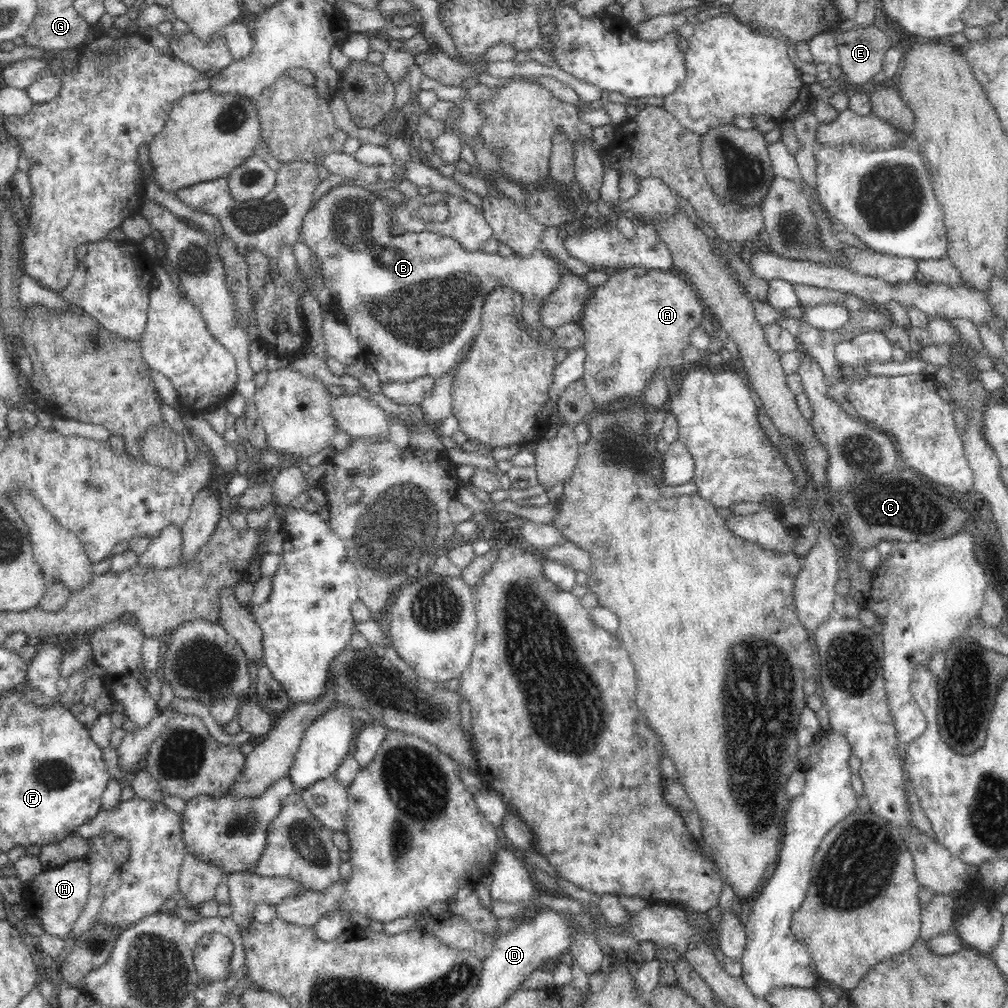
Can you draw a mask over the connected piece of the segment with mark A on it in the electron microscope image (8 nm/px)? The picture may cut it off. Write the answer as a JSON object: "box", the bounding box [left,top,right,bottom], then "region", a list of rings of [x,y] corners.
{"box":[580,267,707,410],"region":[[[644,267],[610,271],[608,280],[593,288],[580,320],[585,332],[583,347],[586,351],[581,378],[595,408],[604,410],[616,402],[640,400],[645,396],[648,382],[652,380],[656,370],[663,371],[664,368],[686,365],[684,350],[690,345],[691,332],[699,326],[700,320],[707,316],[707,313],[694,287],[677,272]]]}

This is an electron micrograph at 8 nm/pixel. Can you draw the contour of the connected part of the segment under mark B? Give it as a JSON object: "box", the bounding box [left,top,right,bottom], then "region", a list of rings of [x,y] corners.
{"box":[301,184,566,383],"region":[[[340,184],[332,190],[328,190],[322,198],[318,200],[313,207],[305,214],[303,218],[303,227],[301,228],[301,237],[304,240],[304,245],[310,248],[314,256],[320,258],[319,264],[323,267],[323,283],[333,296],[329,308],[336,308],[335,319],[338,322],[344,323],[350,329],[351,335],[359,342],[363,356],[367,359],[369,366],[373,366],[379,374],[379,379],[386,383],[407,383],[419,379],[420,377],[432,377],[434,380],[442,378],[448,371],[452,370],[452,365],[461,358],[464,352],[464,346],[475,336],[478,331],[481,308],[487,296],[495,290],[496,287],[510,287],[514,291],[518,291],[522,295],[523,309],[522,316],[525,322],[532,328],[536,328],[539,332],[548,332],[548,336],[544,336],[544,340],[548,340],[548,344],[552,344],[552,330],[546,330],[542,326],[541,312],[543,308],[543,300],[555,291],[562,280],[562,274],[566,275],[566,271],[562,272],[560,266],[556,266],[556,260],[552,260],[550,256],[544,256],[542,252],[536,250],[532,255],[522,258],[522,256],[510,256],[510,258],[502,258],[498,254],[484,254],[480,252],[466,252],[460,244],[452,238],[443,237],[434,232],[424,233],[402,233],[396,235],[392,233],[392,228],[388,227],[388,220],[392,220],[392,207],[388,207],[392,201],[377,196],[375,192],[364,190],[360,186],[352,186],[352,184]]]}

